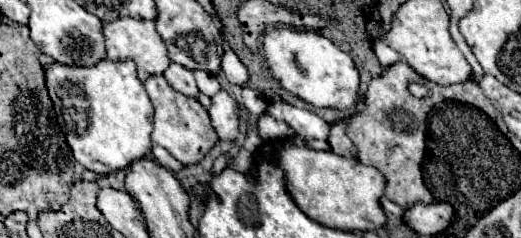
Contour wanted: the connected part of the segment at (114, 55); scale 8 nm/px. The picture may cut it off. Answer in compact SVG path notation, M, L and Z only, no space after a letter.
M117 19L113 23L105 23L105 45L107 45L107 57L111 61L135 61L137 65L137 77L145 81L151 75L161 75L167 65L171 63L167 55L167 47L159 33L155 31L155 21L145 21L145 19Z

